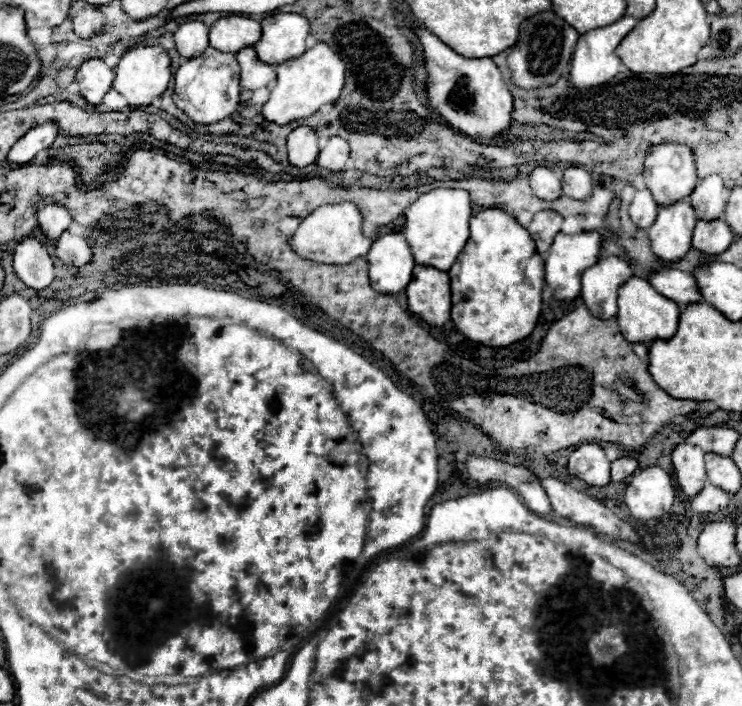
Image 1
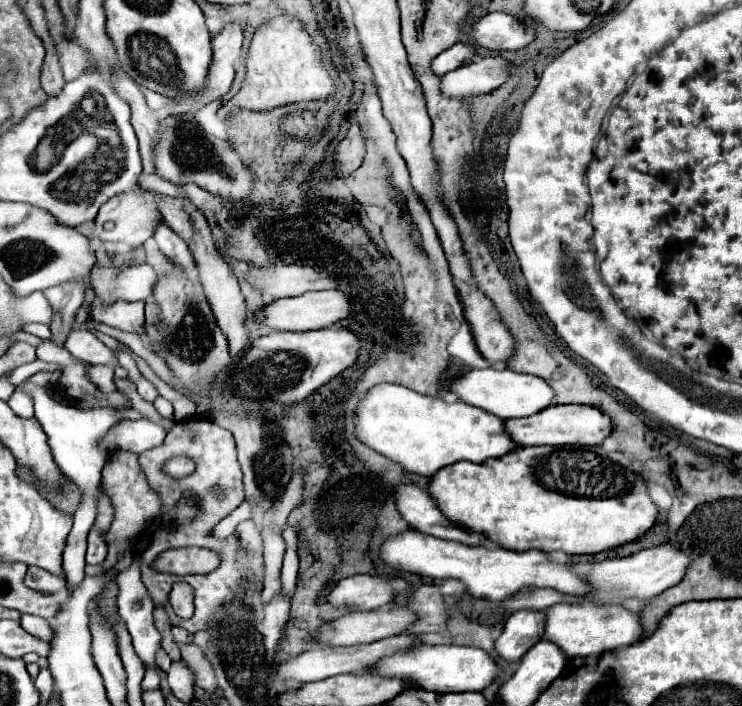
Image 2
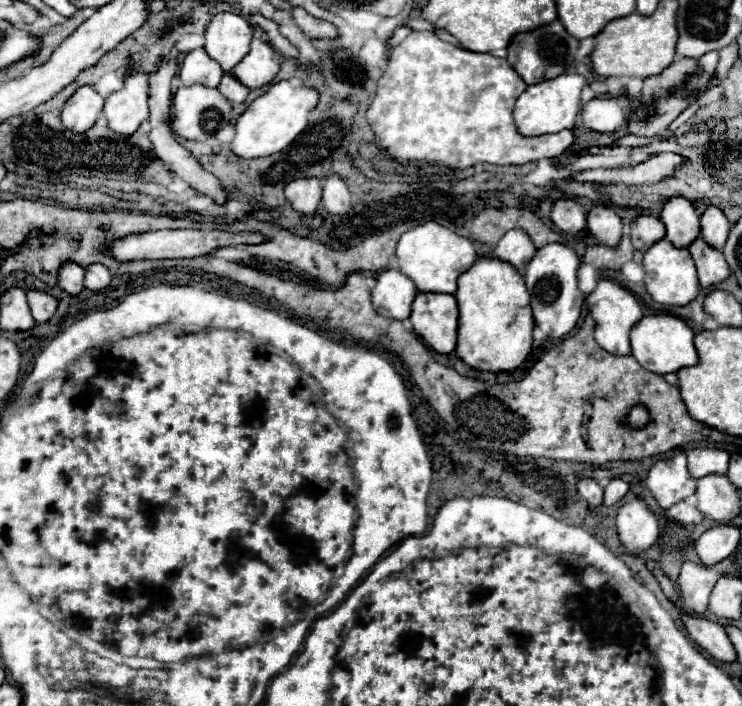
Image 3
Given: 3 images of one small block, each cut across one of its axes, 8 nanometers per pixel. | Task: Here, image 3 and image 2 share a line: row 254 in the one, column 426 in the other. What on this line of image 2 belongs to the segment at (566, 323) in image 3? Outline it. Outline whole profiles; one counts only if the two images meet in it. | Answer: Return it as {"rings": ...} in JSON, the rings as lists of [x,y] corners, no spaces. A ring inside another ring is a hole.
{"rings":[[[414,528],[388,536],[380,546],[380,558],[384,564],[396,570],[410,572],[422,578],[460,580],[464,582],[466,590],[474,598],[486,598],[492,602],[504,602],[506,598],[512,598],[518,590],[526,586],[554,588],[562,594],[572,594],[572,596],[584,596],[590,592],[590,586],[584,582],[580,574],[572,572],[564,564],[550,562],[546,554],[540,550],[516,552],[516,550],[506,550],[500,546],[492,546],[492,548],[490,546],[466,546],[462,542],[448,542],[442,538],[420,534]]]}

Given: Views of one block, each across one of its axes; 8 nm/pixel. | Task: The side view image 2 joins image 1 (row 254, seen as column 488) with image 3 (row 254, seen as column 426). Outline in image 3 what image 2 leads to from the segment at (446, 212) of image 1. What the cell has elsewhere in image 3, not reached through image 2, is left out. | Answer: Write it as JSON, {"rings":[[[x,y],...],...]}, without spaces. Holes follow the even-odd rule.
{"rings":[[[426,222],[416,228],[406,230],[396,246],[396,256],[398,256],[398,270],[402,274],[410,276],[414,280],[418,292],[434,292],[454,294],[456,292],[456,282],[462,272],[466,272],[474,260],[476,260],[476,250],[472,240],[458,236],[456,232],[444,228],[438,222]]]}

